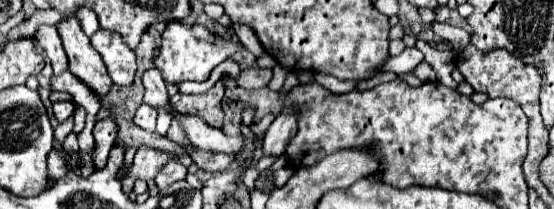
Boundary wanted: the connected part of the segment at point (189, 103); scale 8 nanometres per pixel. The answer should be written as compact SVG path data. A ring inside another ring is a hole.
M218 80L210 90L204 94L196 96L186 96L186 94L174 94L170 98L172 108L178 114L194 114L202 116L202 120L212 126L212 128L222 128L224 122L224 112L222 112L222 98L224 98L224 82ZM218 124L218 126L216 126Z

